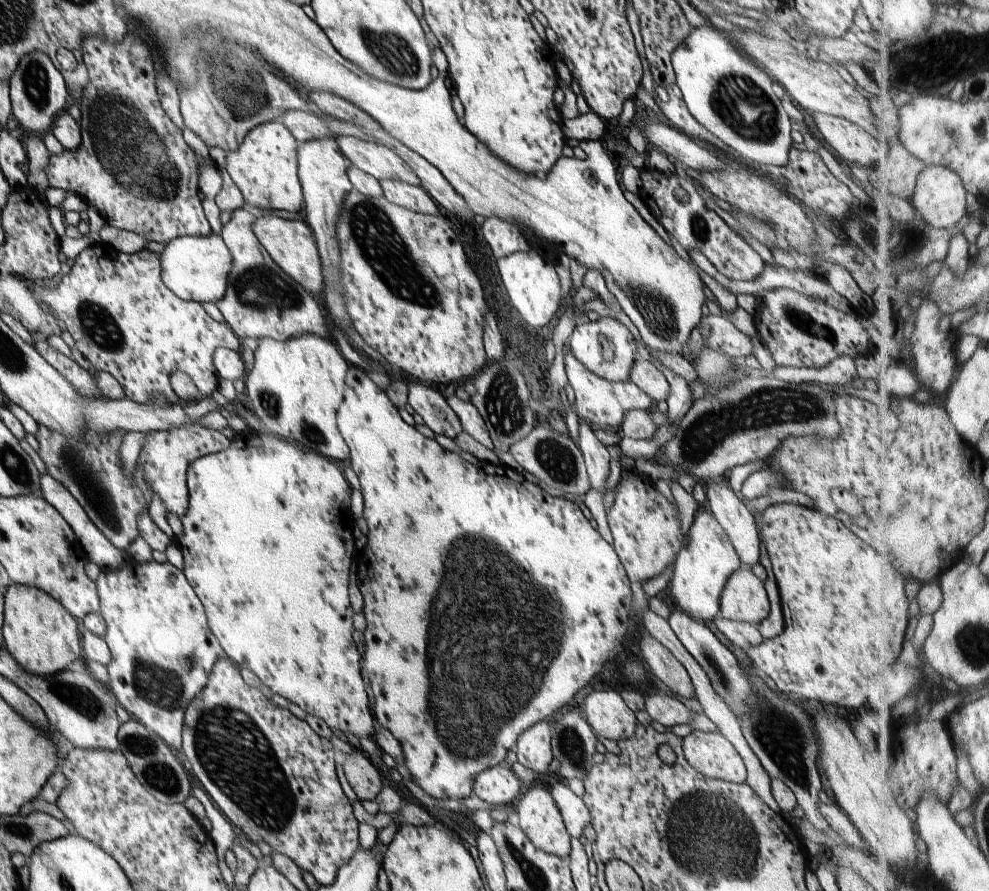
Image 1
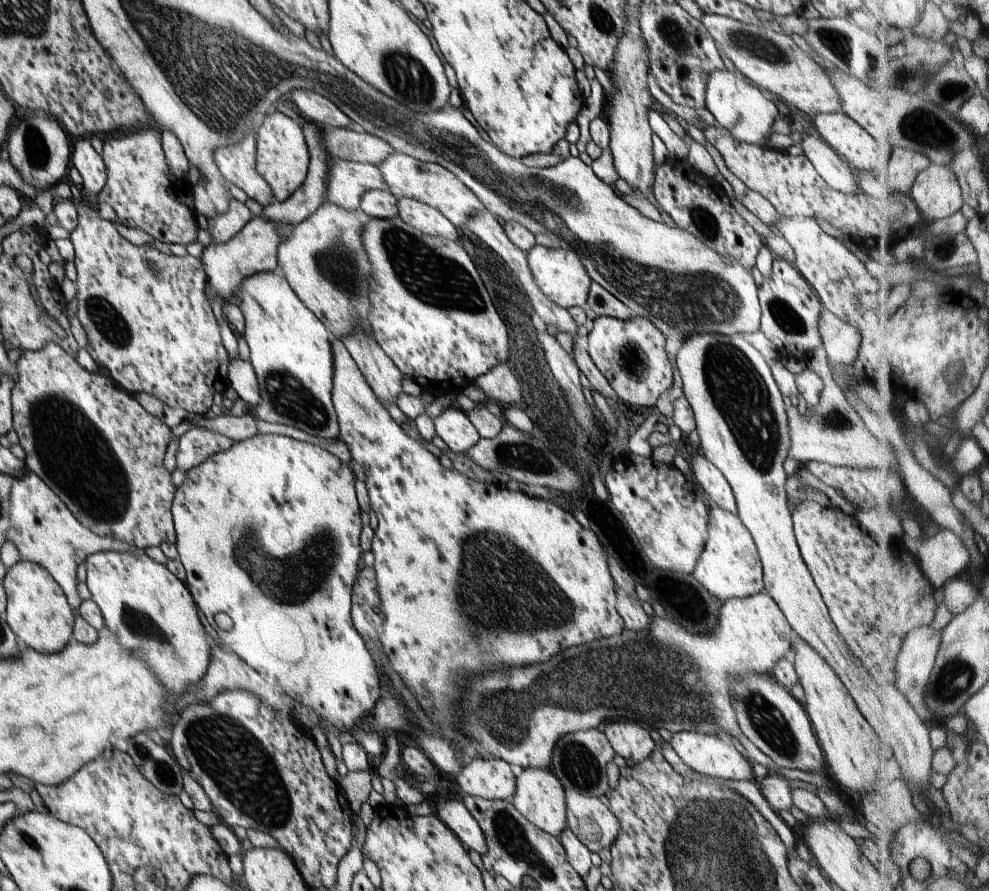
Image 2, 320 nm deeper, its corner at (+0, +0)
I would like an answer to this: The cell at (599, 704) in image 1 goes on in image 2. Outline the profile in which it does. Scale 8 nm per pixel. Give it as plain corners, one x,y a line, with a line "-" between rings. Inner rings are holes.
616,720
605,723
601,729
615,753
620,754
624,760
633,760
636,764
641,763
656,748
649,730
639,724

